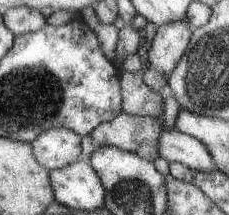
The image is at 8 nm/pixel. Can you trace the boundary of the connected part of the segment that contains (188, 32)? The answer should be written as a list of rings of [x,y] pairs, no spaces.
[[[188,21],[158,27],[149,50],[150,67],[169,78],[183,60],[195,30]]]

